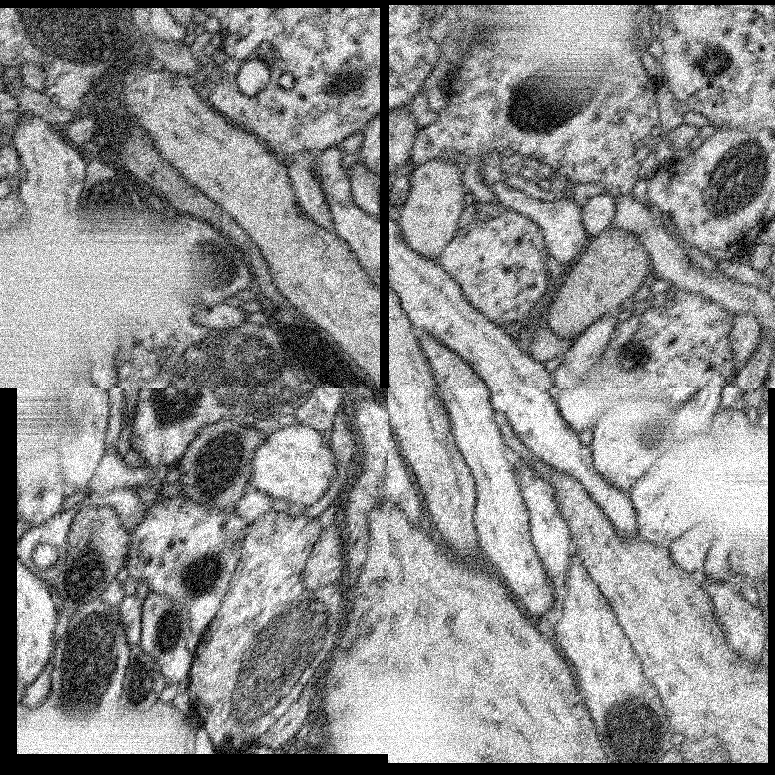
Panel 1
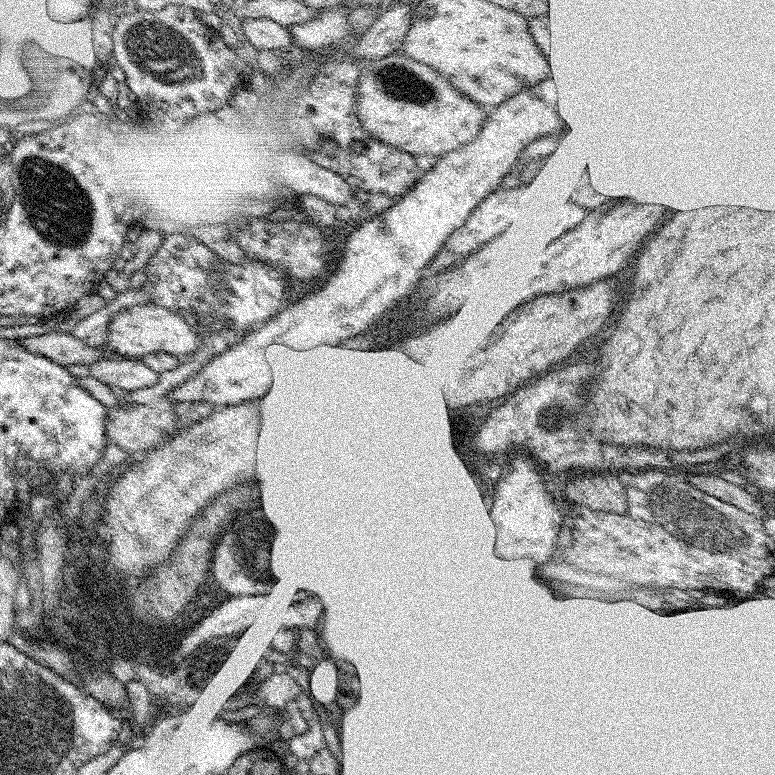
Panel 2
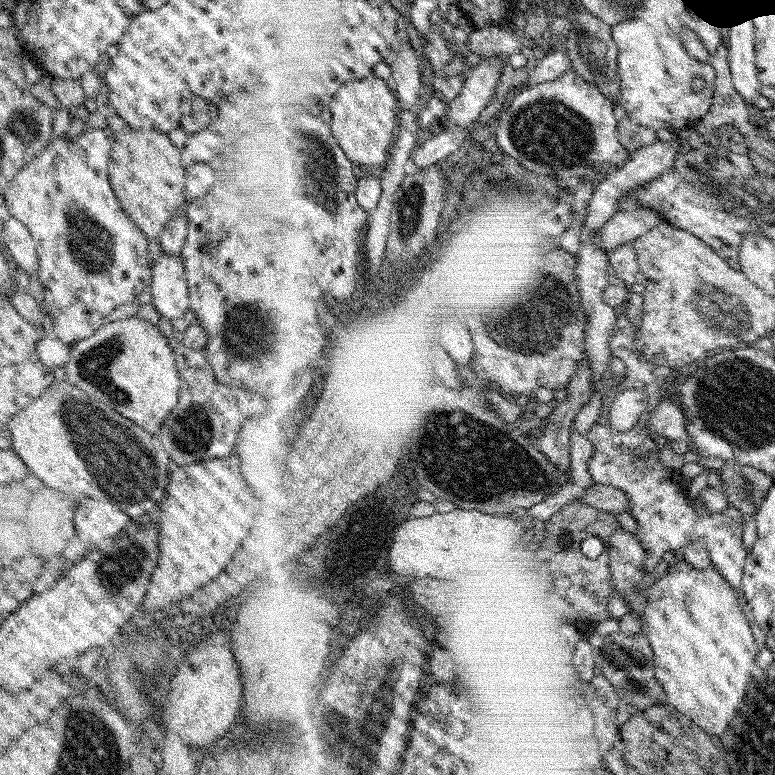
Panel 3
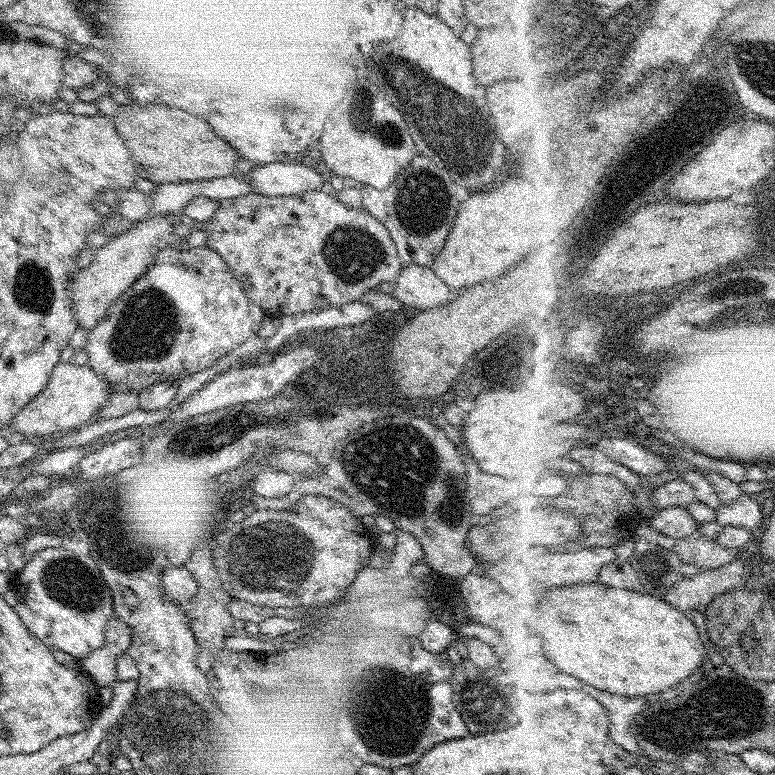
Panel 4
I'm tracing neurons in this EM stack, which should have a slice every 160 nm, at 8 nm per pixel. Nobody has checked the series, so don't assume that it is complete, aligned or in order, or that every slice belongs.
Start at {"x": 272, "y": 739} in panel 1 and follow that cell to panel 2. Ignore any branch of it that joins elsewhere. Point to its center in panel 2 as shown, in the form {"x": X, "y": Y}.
{"x": 741, "y": 497}

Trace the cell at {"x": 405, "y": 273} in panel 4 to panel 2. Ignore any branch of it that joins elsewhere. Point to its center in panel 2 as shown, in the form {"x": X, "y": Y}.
{"x": 503, "y": 209}

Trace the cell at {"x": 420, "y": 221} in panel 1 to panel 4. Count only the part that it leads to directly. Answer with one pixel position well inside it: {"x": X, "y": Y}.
{"x": 68, "y": 399}

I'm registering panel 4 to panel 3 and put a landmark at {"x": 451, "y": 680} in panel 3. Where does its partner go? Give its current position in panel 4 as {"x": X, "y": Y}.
{"x": 665, "y": 408}

